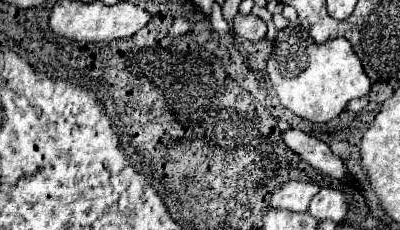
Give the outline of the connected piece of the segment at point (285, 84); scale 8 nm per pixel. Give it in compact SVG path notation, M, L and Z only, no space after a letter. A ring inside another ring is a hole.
M289 25L277 33L273 53L267 61L267 73L281 105L293 111L297 117L313 123L331 121L347 107L351 99L365 97L371 89L371 79L365 75L347 39L329 39L327 43L319 45L315 43L315 39L311 39L307 27L303 25ZM285 69L301 69L301 73L289 73ZM303 75L309 77L307 83L303 83Z

